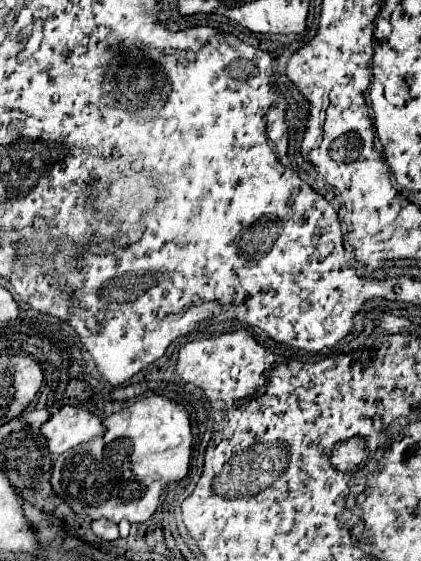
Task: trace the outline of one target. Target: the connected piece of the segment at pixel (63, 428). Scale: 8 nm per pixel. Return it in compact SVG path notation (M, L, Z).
M64 405L54 413L40 429L48 439L48 449L52 455L60 455L84 441L90 441L104 433L102 421L86 409Z

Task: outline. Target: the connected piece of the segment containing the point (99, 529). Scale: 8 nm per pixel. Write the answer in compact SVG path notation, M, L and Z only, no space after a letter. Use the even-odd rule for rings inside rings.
M98 519L98 521L92 521L92 531L96 537L104 539L104 541L114 541L118 539L118 525L108 521L108 519Z

